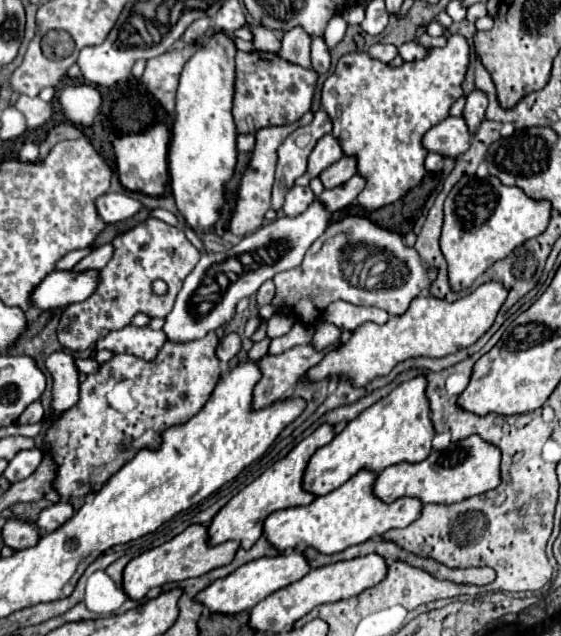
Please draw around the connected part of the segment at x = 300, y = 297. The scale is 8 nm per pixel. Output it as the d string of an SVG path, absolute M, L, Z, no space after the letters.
M345 217L343 221L333 223L325 229L325 233L309 247L303 263L297 269L289 269L275 275L275 297L271 305L287 309L305 325L315 325L333 301L347 301L353 305L375 305L385 309L389 315L403 315L409 303L419 293L429 289L435 275L435 269L427 269L427 265L419 261L419 255L413 247L403 245L401 235L381 229L365 217Z

